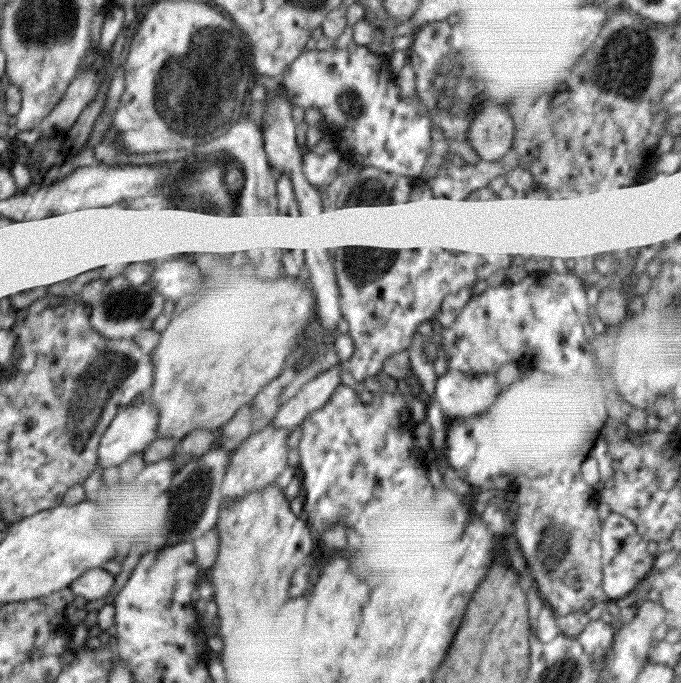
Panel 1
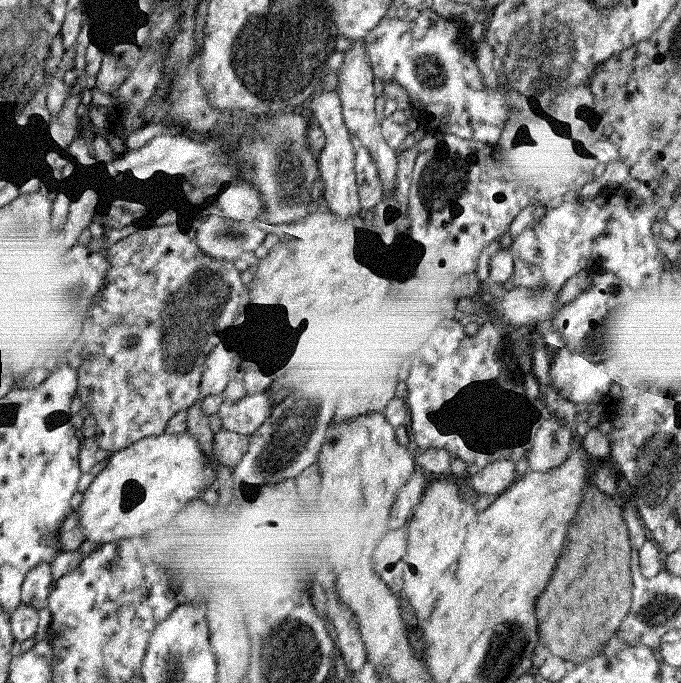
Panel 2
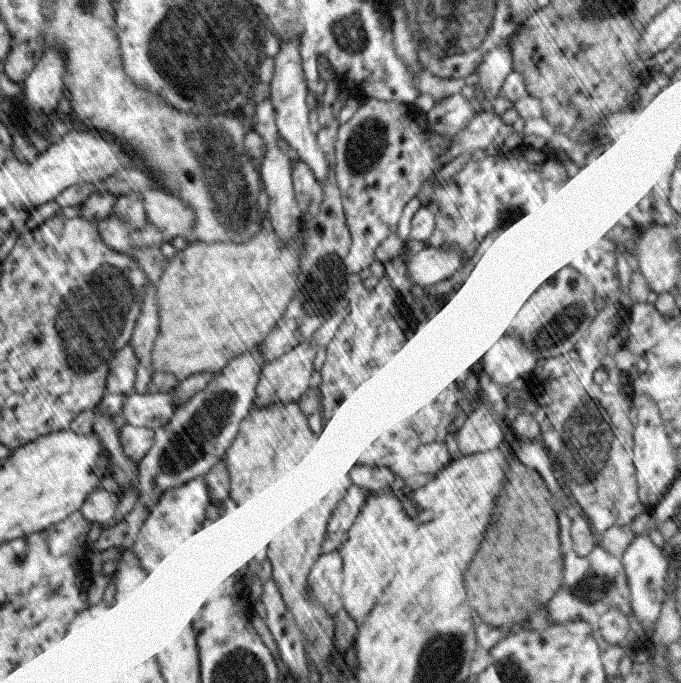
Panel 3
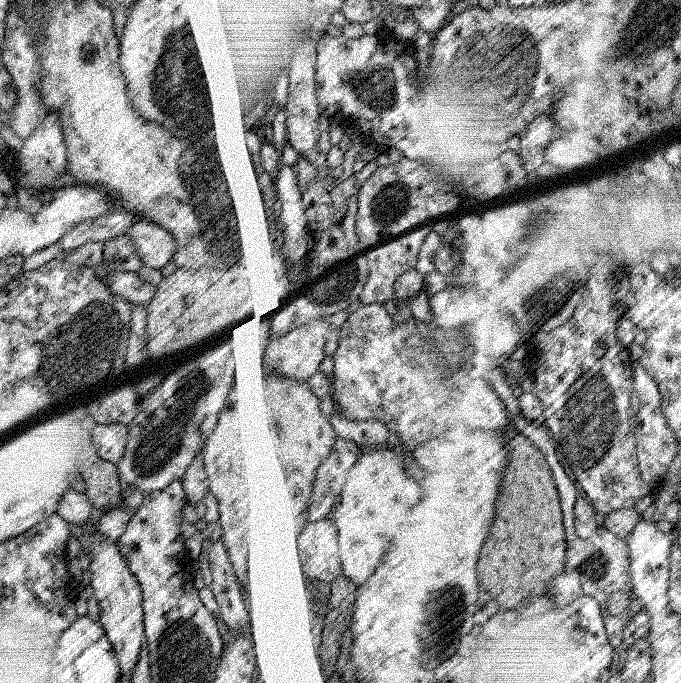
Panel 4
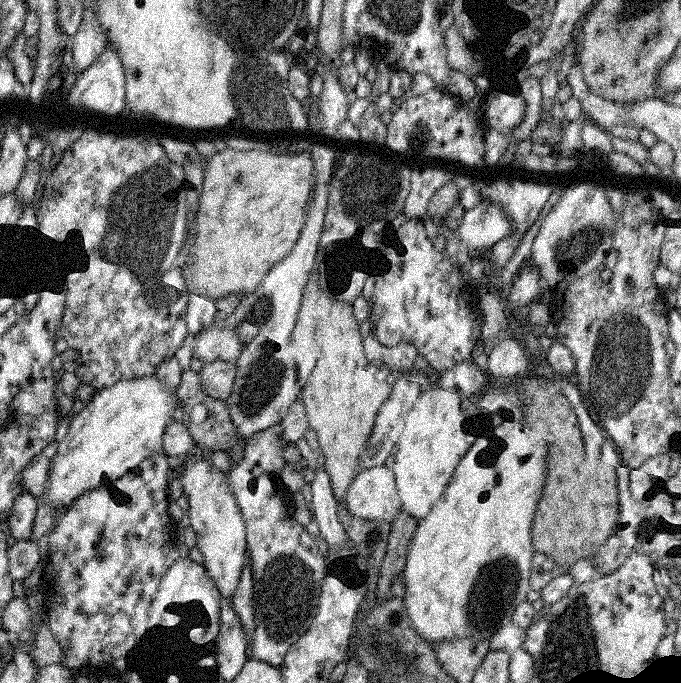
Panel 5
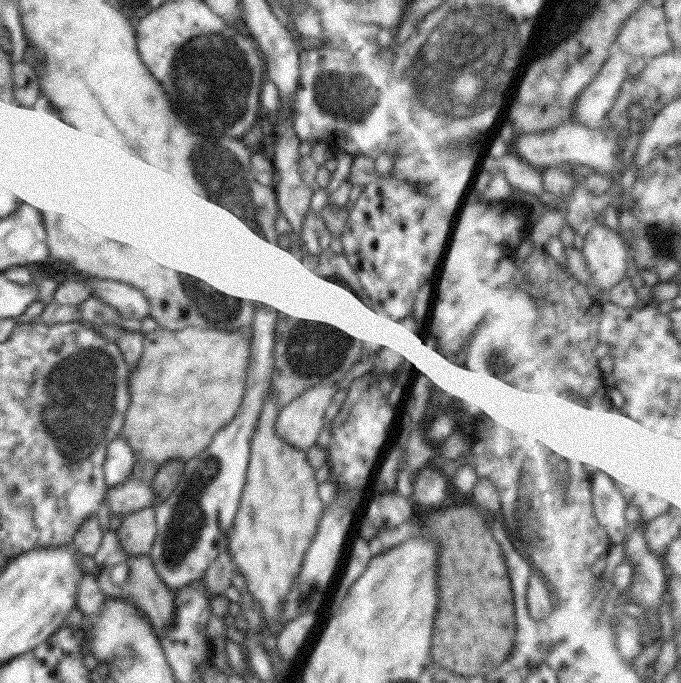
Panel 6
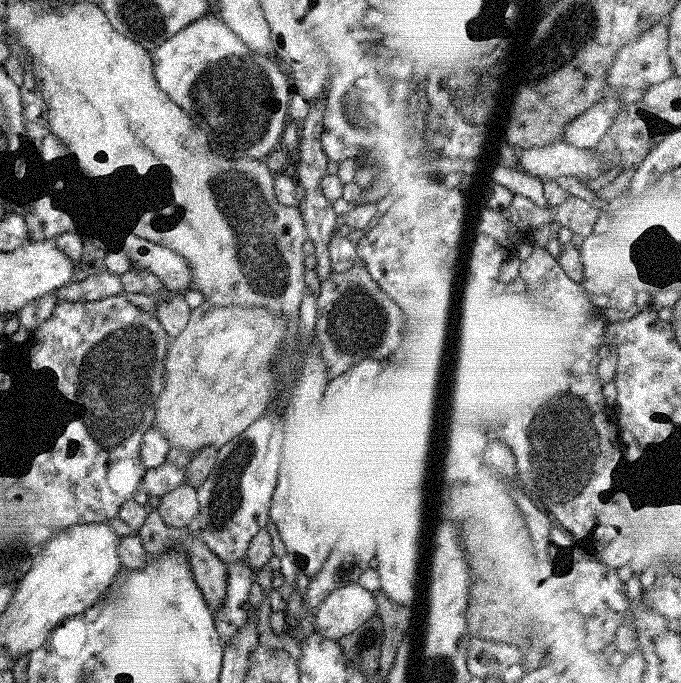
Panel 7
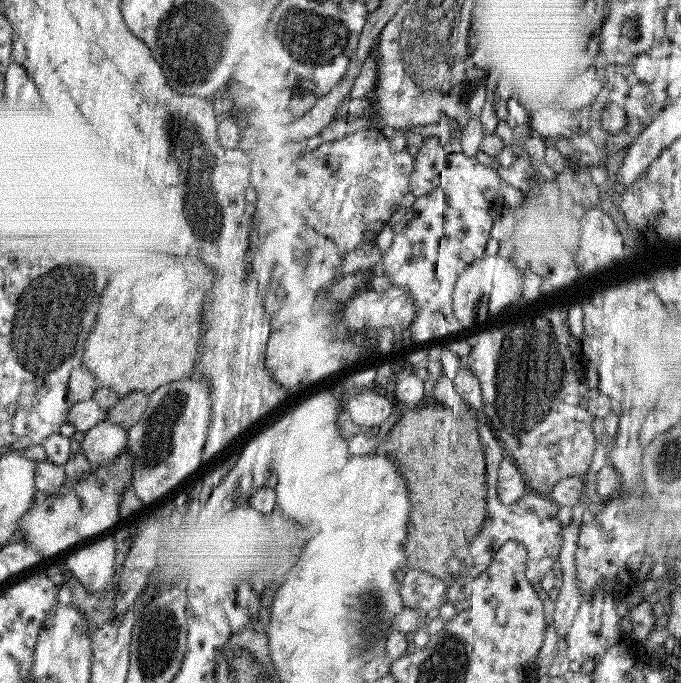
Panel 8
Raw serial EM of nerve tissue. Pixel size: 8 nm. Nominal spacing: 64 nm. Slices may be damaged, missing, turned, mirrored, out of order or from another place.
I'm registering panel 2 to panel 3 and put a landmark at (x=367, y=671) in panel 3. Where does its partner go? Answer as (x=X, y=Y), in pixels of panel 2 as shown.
(x=426, y=659)

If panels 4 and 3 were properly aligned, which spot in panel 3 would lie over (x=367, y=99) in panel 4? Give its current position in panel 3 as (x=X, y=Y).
(x=337, y=42)

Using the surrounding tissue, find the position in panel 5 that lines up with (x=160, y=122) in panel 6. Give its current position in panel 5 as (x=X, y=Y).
(x=200, y=37)

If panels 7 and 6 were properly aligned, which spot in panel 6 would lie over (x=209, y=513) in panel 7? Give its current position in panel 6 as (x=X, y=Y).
(x=164, y=539)

